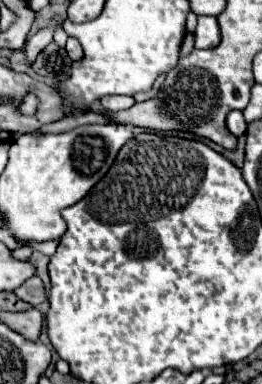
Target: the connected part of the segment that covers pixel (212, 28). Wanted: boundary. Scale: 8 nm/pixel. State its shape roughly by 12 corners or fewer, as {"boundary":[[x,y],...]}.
{"boundary":[[199,16],[195,48],[215,48],[221,40],[217,18]]}

